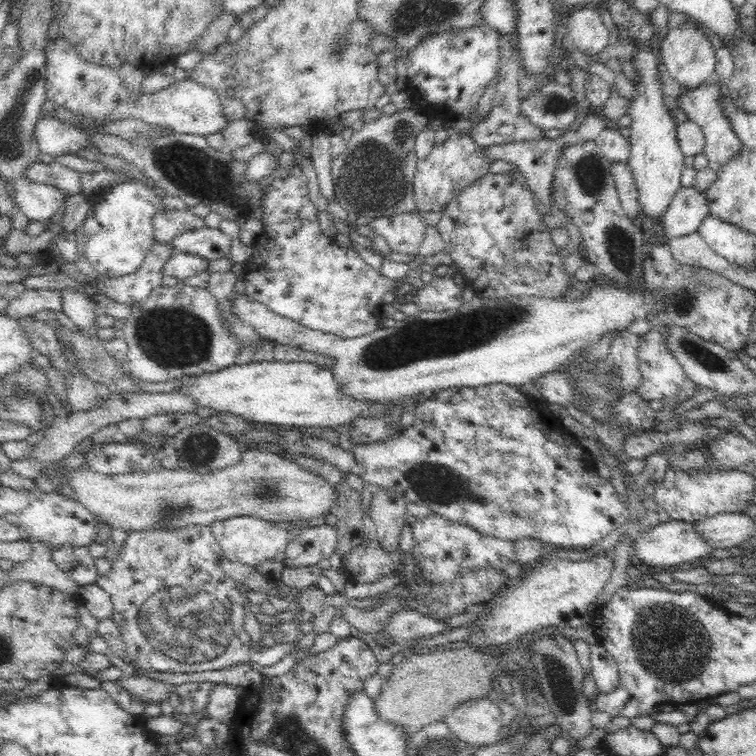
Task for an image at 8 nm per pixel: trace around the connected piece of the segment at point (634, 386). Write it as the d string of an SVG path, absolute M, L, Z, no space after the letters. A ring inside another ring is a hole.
M621 331L609 346L608 361L620 369L623 393L636 391L643 380L639 370L638 342L639 335Z

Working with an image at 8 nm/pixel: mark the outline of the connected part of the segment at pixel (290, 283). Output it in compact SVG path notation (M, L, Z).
M294 166L292 172L288 170L286 178L274 181L266 186L265 193L261 200L261 233L257 235L258 244L268 244L266 254L260 260L252 260L252 264L245 264L246 270L256 270L254 276L243 276L246 278L245 295L250 300L257 300L265 304L272 312L285 316L290 320L311 328L344 338L352 338L367 335L380 327L382 314L382 297L386 292L399 291L399 286L393 280L386 278L368 265L354 249L350 254L344 247L344 258L342 250L334 250L334 254L328 254L328 248L332 246L333 239L324 238L322 228L318 222L318 209L310 201L308 187L303 170Z

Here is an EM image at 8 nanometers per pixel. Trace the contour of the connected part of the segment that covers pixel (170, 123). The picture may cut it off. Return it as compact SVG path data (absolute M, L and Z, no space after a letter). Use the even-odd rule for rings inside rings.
M61 35L54 42L45 46L46 98L54 100L74 114L83 114L88 123L96 120L122 120L137 118L142 122L165 126L178 134L196 134L208 136L221 132L230 122L222 113L221 98L217 92L204 88L192 79L176 81L158 92L146 94L140 90L135 95L122 85L119 68L96 65L88 62Z

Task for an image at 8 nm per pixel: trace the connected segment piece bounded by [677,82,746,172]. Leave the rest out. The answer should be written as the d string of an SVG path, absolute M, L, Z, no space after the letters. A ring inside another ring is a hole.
M721 82L704 86L701 85L683 92L677 99L677 105L682 109L683 114L686 114L688 120L696 122L702 129L705 140L703 153L708 159L708 167L716 172L722 170L724 164L728 164L728 160L730 160L732 156L746 149L741 143L741 140L735 135L730 121L726 118L722 110L721 96L724 95L724 93L722 93L723 89L727 90L726 87L722 86Z

